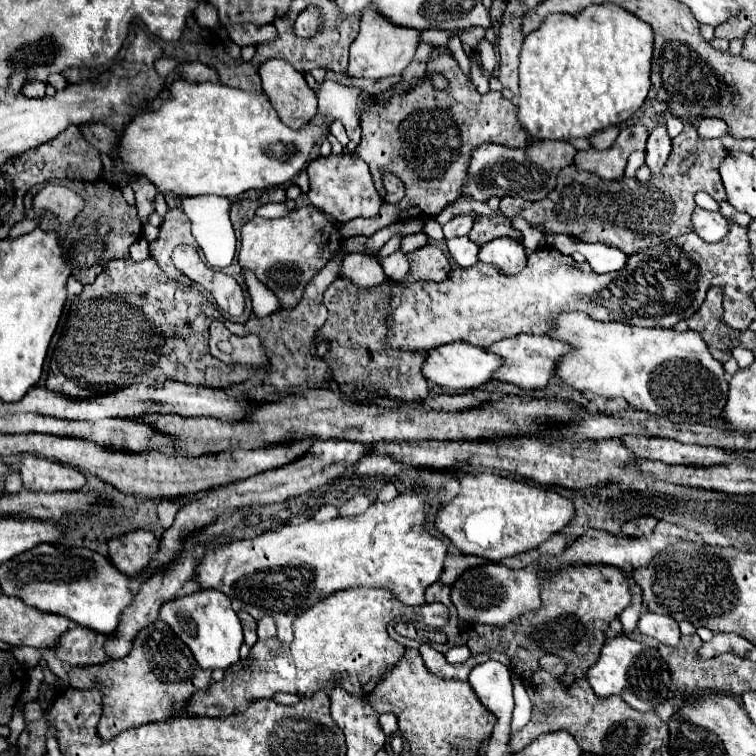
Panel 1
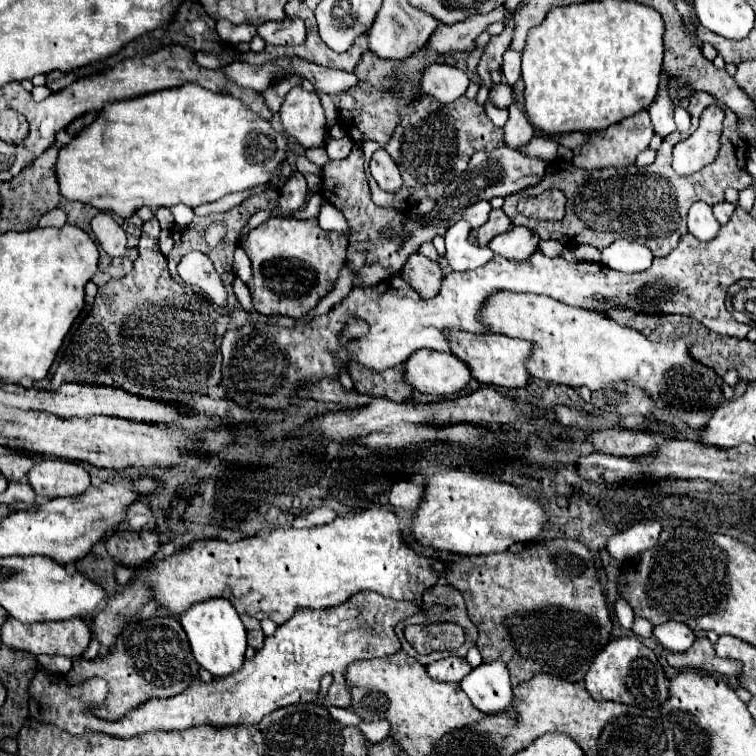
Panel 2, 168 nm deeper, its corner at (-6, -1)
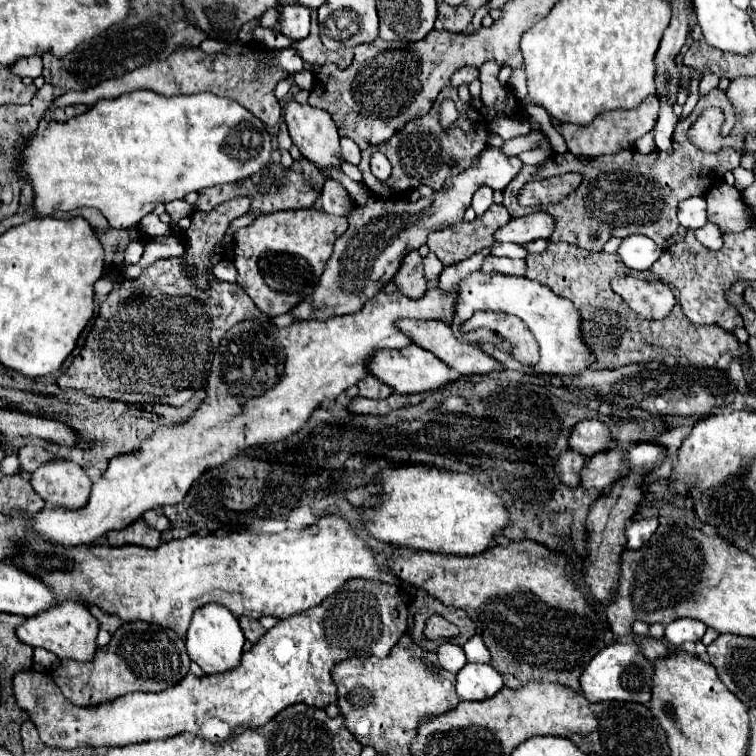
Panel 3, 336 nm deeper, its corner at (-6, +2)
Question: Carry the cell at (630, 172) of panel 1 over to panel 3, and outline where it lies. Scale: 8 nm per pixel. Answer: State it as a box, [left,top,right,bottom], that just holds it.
[655,96,677,153]

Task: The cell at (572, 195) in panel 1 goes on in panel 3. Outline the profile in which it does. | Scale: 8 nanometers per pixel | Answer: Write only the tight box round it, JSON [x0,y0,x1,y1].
[503,89,741,251]

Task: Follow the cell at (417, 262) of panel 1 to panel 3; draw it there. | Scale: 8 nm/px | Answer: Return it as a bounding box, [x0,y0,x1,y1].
[393,251,427,299]

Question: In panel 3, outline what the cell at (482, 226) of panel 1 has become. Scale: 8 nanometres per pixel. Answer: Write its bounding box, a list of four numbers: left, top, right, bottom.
[427,205,509,267]

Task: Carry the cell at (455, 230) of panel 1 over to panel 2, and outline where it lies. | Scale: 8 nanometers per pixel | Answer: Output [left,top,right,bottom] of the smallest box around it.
[463,200,491,228]

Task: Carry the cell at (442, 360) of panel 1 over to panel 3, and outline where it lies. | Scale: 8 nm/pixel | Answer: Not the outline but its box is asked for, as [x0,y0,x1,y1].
[369,345,449,395]

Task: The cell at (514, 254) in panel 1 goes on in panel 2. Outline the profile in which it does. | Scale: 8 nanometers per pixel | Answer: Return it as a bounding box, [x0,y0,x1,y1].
[489,226,539,262]

